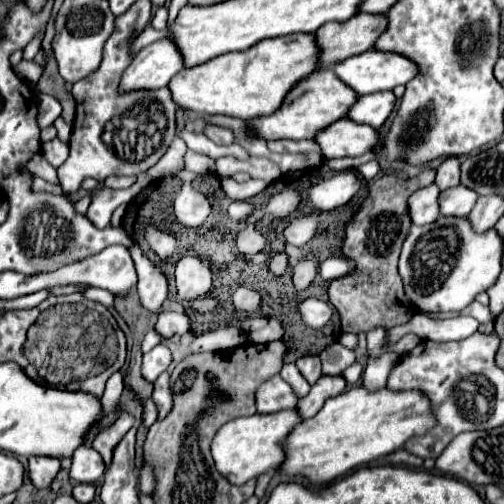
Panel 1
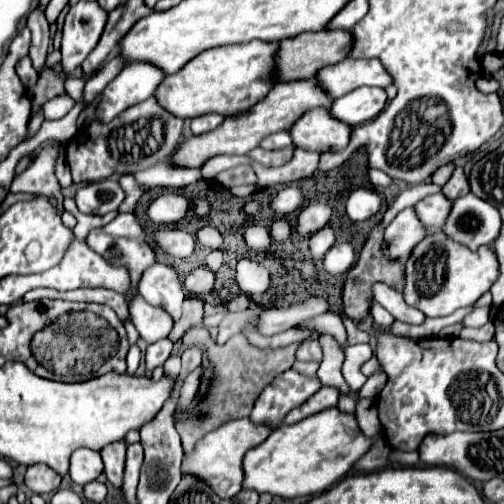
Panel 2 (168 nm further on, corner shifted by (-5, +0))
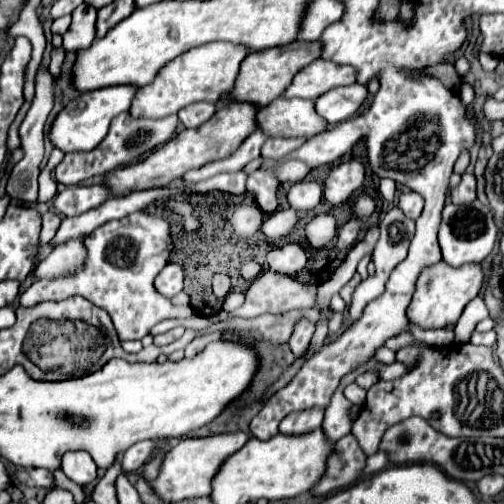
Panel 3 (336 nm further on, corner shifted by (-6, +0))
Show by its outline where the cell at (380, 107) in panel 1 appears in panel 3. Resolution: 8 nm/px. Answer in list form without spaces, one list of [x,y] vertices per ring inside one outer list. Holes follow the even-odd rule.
[[[361,83],[335,87],[315,101],[315,109],[331,125],[337,125],[339,121],[347,121],[355,117],[365,107],[367,97],[369,97],[367,85],[361,85]]]

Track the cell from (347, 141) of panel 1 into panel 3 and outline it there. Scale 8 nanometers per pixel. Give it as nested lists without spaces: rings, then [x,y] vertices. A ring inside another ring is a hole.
[[[279,97],[259,111],[259,129],[269,137],[317,137],[329,129],[327,121],[319,119],[313,101]]]

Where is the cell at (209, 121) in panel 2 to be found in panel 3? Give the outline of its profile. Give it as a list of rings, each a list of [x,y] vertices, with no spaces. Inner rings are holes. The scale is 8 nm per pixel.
[[[195,103],[189,107],[183,107],[179,113],[179,119],[185,127],[199,127],[205,121],[209,121],[215,115],[215,105],[211,103]]]

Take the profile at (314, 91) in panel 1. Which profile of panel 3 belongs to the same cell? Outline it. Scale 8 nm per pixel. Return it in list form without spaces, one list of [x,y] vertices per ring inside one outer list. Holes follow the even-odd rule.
[[[235,101],[235,103],[221,103],[217,105],[217,113],[203,123],[197,129],[185,129],[177,137],[173,137],[169,143],[165,143],[161,149],[153,151],[145,161],[115,169],[113,173],[107,175],[105,185],[111,187],[117,195],[127,195],[137,189],[149,189],[149,187],[159,187],[167,185],[173,179],[183,177],[183,173],[191,169],[199,169],[211,161],[219,161],[229,157],[237,147],[255,131],[259,131],[257,123],[257,111],[259,105],[245,103],[245,101]]]

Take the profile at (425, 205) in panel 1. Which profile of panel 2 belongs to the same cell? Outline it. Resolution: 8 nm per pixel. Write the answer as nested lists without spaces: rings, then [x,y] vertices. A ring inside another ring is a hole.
[[[406,207],[386,227],[382,249],[386,257],[390,257],[392,261],[406,259],[412,253],[412,249],[418,245],[418,241],[424,239],[424,235],[426,235],[426,227],[418,221],[418,217],[414,217],[414,209]]]

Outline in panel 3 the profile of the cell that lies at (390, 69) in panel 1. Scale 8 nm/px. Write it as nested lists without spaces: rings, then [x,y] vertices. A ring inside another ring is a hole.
[[[319,59],[295,75],[293,83],[285,91],[285,97],[287,99],[299,97],[299,99],[315,101],[315,97],[321,97],[329,89],[341,87],[341,85],[353,85],[353,83],[357,83],[355,67]]]

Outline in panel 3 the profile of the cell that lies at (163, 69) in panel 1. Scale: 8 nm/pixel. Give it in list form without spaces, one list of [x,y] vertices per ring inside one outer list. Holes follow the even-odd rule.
[[[113,85],[113,87],[103,87],[103,89],[93,89],[83,93],[81,97],[73,99],[55,119],[53,127],[51,127],[51,143],[55,147],[59,147],[65,153],[71,151],[89,151],[95,145],[101,143],[101,139],[107,135],[109,131],[109,123],[113,117],[117,117],[123,111],[129,111],[131,101],[135,99],[137,93],[137,85]]]

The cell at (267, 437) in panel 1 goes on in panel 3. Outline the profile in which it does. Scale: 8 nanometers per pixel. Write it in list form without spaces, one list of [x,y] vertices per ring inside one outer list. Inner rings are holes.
[[[235,431],[235,433],[219,433],[219,435],[211,435],[211,437],[197,437],[197,439],[179,441],[167,453],[167,457],[161,465],[161,473],[153,481],[153,493],[159,495],[165,503],[209,495],[211,481],[213,481],[215,473],[219,473],[219,465],[223,465],[227,455],[233,455],[235,451],[239,451],[249,439],[251,439],[249,433]]]

